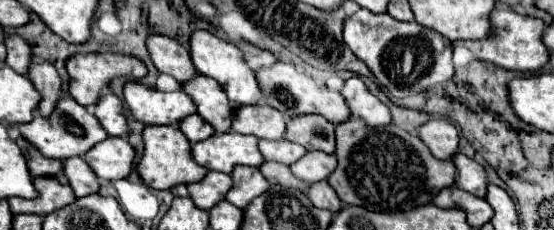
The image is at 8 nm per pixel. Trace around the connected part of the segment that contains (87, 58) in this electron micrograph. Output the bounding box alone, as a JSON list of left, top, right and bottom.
[66,53,146,107]

